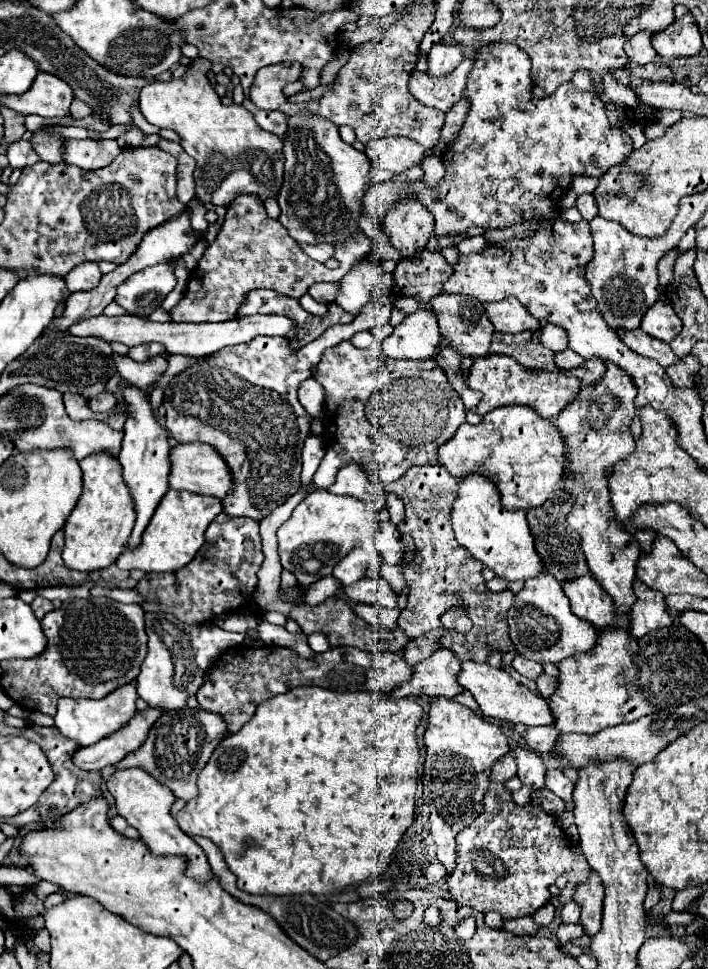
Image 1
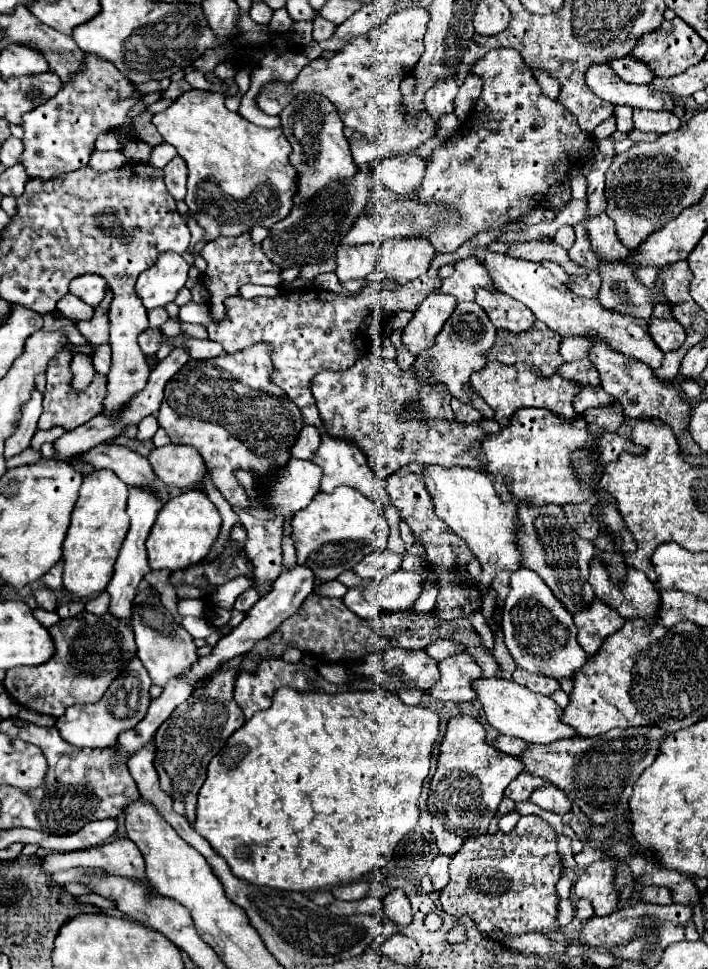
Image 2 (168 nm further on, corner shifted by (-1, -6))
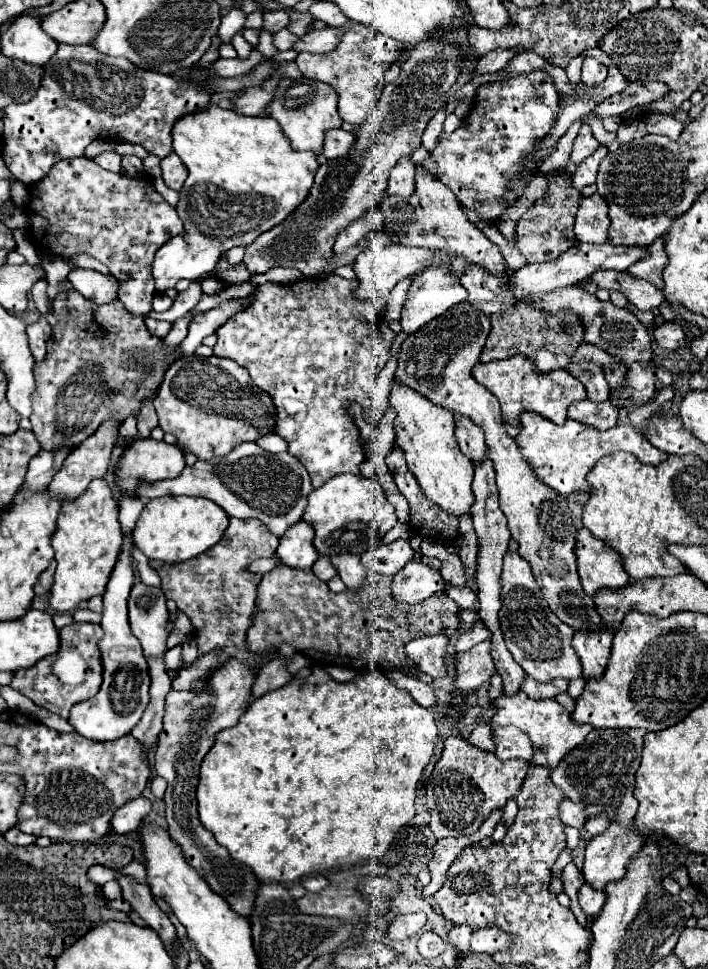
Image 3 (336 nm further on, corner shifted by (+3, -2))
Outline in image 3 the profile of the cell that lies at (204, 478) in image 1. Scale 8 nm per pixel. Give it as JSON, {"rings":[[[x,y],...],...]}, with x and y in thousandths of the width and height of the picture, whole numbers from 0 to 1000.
{"rings":[[[202,452],[188,456],[168,479],[171,504],[191,512],[194,497],[219,497],[233,493],[250,493],[261,483],[261,471],[253,460]]]}

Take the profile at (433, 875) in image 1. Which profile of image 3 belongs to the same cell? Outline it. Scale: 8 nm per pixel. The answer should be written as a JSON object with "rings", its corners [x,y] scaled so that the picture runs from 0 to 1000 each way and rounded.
{"rings":[[[696,836],[694,844],[688,844],[688,848],[679,852],[677,859],[665,861],[665,863],[645,863],[645,865],[626,865],[626,867],[617,867],[614,871],[614,881],[606,890],[606,900],[609,900],[609,910],[602,913],[596,918],[596,924],[612,925],[629,910],[629,902],[634,898],[634,894],[640,892],[640,888],[648,883],[648,879],[662,873],[662,871],[671,871],[677,867],[682,867],[685,863],[694,863],[702,848],[708,846],[710,842],[710,836]]]}

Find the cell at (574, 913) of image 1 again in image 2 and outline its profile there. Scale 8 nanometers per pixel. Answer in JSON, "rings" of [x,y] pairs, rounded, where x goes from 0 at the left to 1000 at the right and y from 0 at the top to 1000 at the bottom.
{"rings":[[[826,927],[815,929],[812,937],[815,937],[815,947],[821,947],[821,949],[832,949],[838,945],[838,941],[840,941],[838,935],[835,935],[835,931],[829,931]]]}

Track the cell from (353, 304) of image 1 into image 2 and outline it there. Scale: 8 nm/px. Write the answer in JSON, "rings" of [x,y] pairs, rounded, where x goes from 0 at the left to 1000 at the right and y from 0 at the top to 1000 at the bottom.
{"rings":[[[513,252],[513,254],[482,254],[473,264],[473,283],[482,291],[499,287],[516,287],[521,281],[530,279],[535,268],[535,254],[532,252]]]}

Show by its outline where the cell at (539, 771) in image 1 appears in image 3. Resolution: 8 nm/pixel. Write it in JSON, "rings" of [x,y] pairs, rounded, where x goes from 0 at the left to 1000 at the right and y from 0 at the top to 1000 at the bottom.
{"rings":[[[801,824],[790,828],[790,842],[801,852],[812,852],[812,854],[821,854],[829,848],[829,842],[823,840],[823,830],[806,828]]]}

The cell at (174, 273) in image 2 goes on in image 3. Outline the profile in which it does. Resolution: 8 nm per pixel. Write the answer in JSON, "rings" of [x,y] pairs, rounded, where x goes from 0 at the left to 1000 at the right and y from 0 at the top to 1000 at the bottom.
{"rings":[[[306,97],[298,99],[290,114],[256,120],[244,134],[244,155],[258,165],[267,182],[256,194],[256,206],[250,211],[250,221],[261,229],[261,239],[256,246],[242,246],[216,268],[216,289],[222,303],[244,297],[253,287],[281,289],[304,277],[304,270],[329,254],[352,254],[369,239],[391,233],[439,194],[442,182],[448,178],[448,161],[434,157],[417,157],[408,151],[408,142],[394,136],[394,126],[386,122],[343,122],[326,114],[309,111]]]}

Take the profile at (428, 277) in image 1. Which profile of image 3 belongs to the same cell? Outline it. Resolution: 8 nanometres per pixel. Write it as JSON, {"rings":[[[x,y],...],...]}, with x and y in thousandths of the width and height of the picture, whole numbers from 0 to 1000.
{"rings":[[[473,283],[468,285],[459,285],[459,287],[428,287],[428,289],[419,289],[419,291],[411,291],[411,293],[386,293],[386,291],[377,291],[377,293],[369,293],[363,297],[363,301],[357,303],[357,310],[355,310],[355,316],[338,320],[332,326],[326,326],[309,341],[306,341],[306,355],[301,359],[301,363],[312,369],[326,369],[332,372],[338,378],[349,380],[355,390],[360,392],[360,398],[366,398],[366,402],[374,402],[377,407],[386,409],[386,415],[391,419],[391,427],[394,427],[394,436],[388,440],[388,446],[405,454],[408,458],[408,466],[422,473],[422,477],[434,483],[436,491],[439,491],[439,499],[445,504],[453,504],[465,493],[476,491],[476,489],[510,489],[507,481],[513,479],[516,475],[516,464],[513,464],[513,454],[510,454],[510,448],[507,448],[507,442],[501,440],[496,427],[490,427],[490,419],[504,413],[507,417],[513,417],[516,423],[527,421],[527,409],[524,402],[530,400],[530,390],[532,386],[541,382],[547,369],[549,369],[549,359],[547,357],[535,357],[535,341],[532,341],[532,330],[535,330],[535,320],[541,320],[544,316],[544,310],[541,314],[535,312],[524,312],[524,310],[510,310],[501,305],[501,299],[507,297],[507,291],[504,289],[487,289],[487,287],[479,287]]]}

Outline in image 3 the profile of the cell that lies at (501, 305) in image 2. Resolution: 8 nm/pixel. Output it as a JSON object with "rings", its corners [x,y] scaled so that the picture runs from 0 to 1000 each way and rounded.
{"rings":[[[677,275],[660,277],[651,295],[662,301],[660,310],[688,326],[702,322],[716,322],[719,318],[730,316],[730,310],[722,297],[710,291],[710,287],[699,287],[696,283],[677,279]]]}

